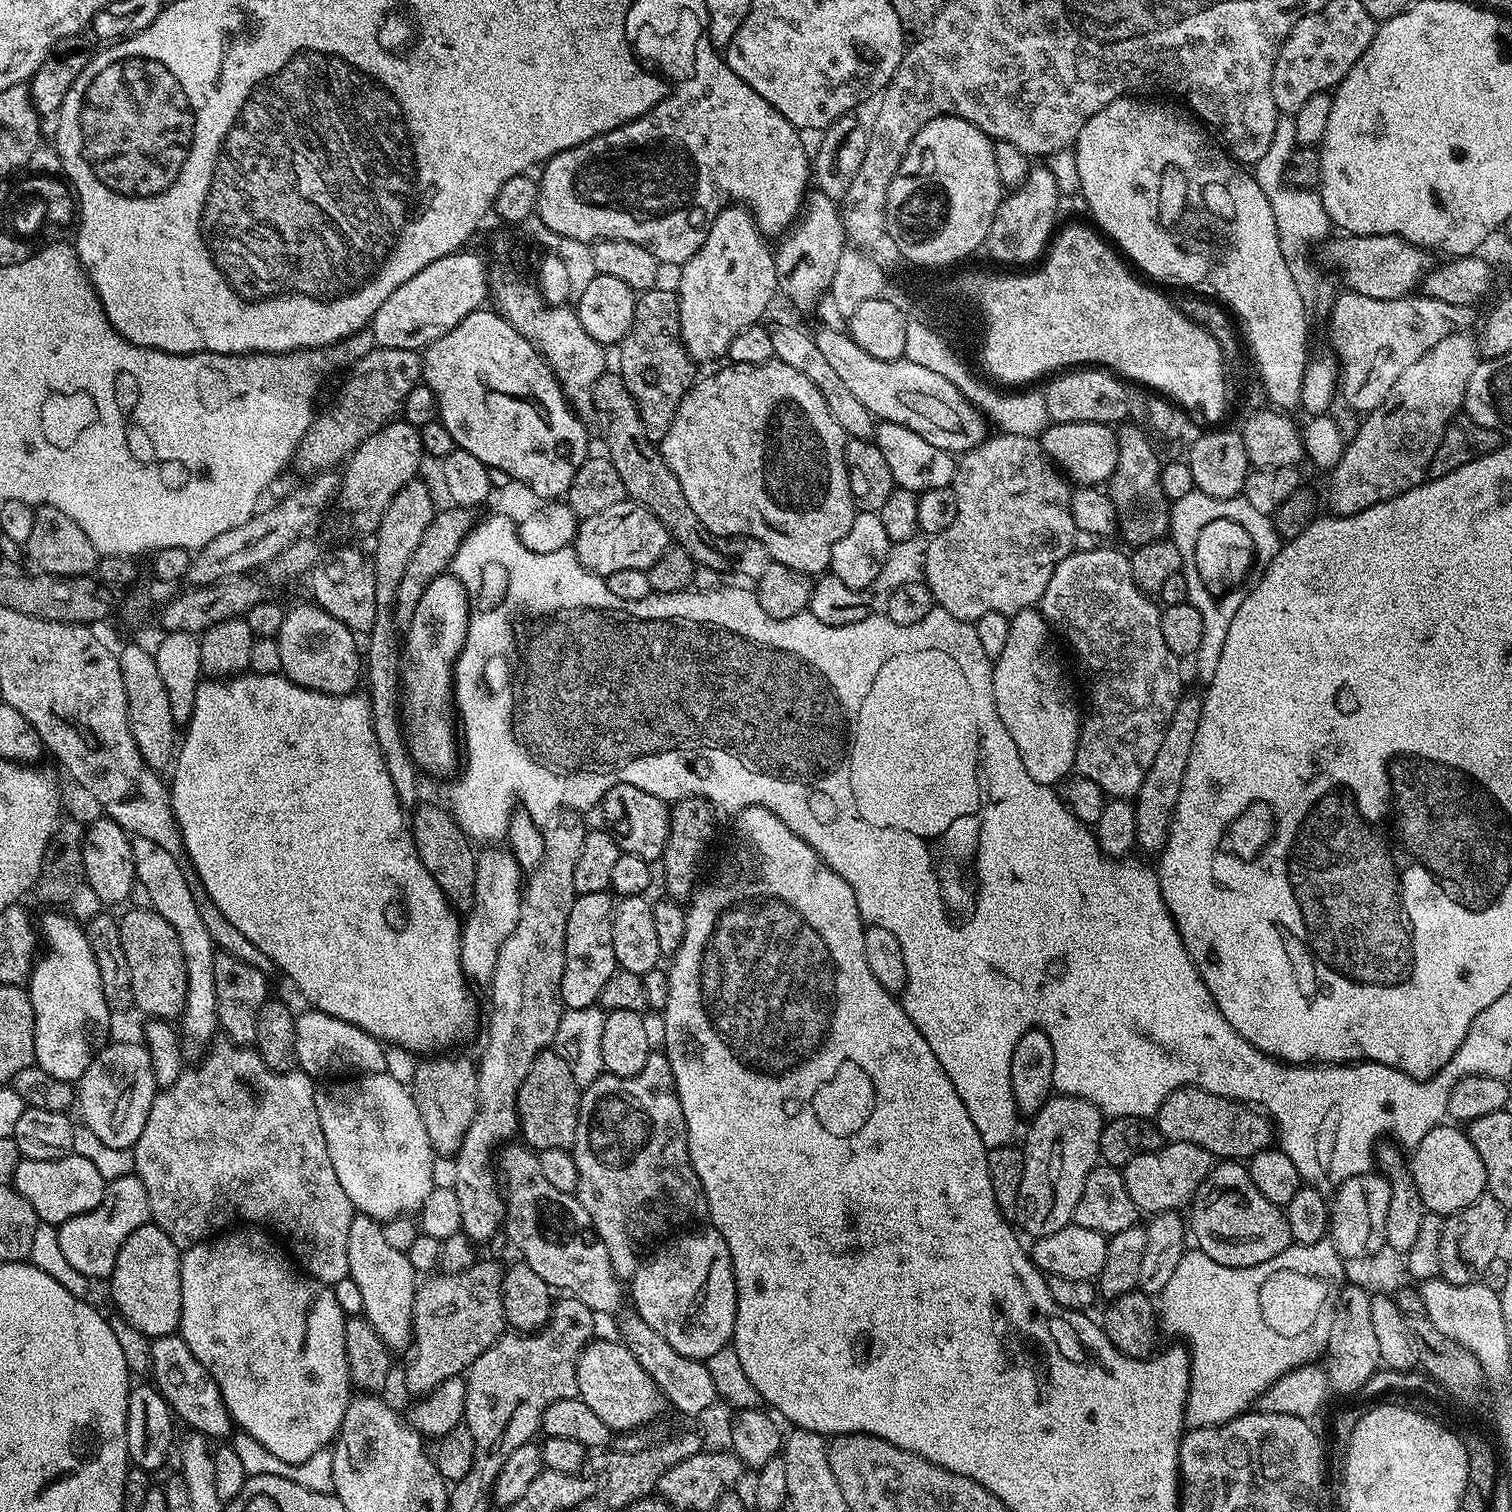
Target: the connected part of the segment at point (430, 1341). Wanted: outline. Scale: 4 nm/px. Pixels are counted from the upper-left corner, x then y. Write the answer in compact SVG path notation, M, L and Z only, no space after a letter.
M477 1259L458 1274L432 1274L419 1285L412 1311L412 1343L416 1357L404 1368L404 1384L419 1398L446 1378L467 1370L506 1331L502 1306L504 1268L492 1260Z

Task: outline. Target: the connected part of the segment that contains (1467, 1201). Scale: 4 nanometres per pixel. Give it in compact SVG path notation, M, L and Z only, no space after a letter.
M1441 1122L1437 1128L1430 1130L1430 1134L1426 1134L1426 1138L1422 1138L1422 1142L1418 1142L1418 1146L1411 1149L1410 1171L1414 1178L1414 1186L1418 1186L1418 1194L1422 1194L1425 1209L1429 1212L1437 1212L1439 1216L1445 1218L1470 1206L1486 1192L1486 1170L1482 1167L1482 1158L1478 1158L1478 1150L1474 1150L1463 1127L1453 1126L1448 1122Z

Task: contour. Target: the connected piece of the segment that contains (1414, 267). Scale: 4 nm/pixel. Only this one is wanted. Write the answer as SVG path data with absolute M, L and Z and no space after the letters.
M1344 234L1339 238L1341 240L1327 241L1328 260L1340 271L1338 276L1345 289L1357 292L1359 296L1366 298L1397 300L1415 293L1421 287L1425 271L1430 264L1430 261L1424 257L1427 256L1425 249L1406 242L1400 236Z

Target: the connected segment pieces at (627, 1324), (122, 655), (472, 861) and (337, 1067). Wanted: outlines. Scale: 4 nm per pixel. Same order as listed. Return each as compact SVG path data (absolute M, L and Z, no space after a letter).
M629 1314L621 1322L618 1336L634 1354L634 1358L638 1358L642 1370L646 1370L646 1374L650 1374L661 1397L667 1403L669 1400L682 1415L696 1418L702 1414L702 1410L718 1399L714 1378L710 1378L707 1363L703 1360L691 1360L678 1354L678 1350L674 1350L674 1346L670 1346L670 1342L666 1342L666 1338L662 1338L662 1334L658 1334L658 1330L654 1330L654 1326L650 1326L642 1317Z
M128 644L124 649L119 649L118 657L122 681L126 686L130 731L133 732L138 751L152 769L167 769L178 751L178 725L170 714L169 695L158 674L153 653L140 644Z
M417 803L410 812L412 841L418 850L418 858L422 858L422 866L426 866L430 878L438 882L448 903L457 910L467 910L471 908L474 898L477 853L472 852L473 845L443 803L424 803Z
M307 1011L296 1016L294 1026L294 1050L299 1071L313 1078L348 1078L353 1074L369 1076L389 1071L385 1045L366 1034L366 1030L325 1012Z

